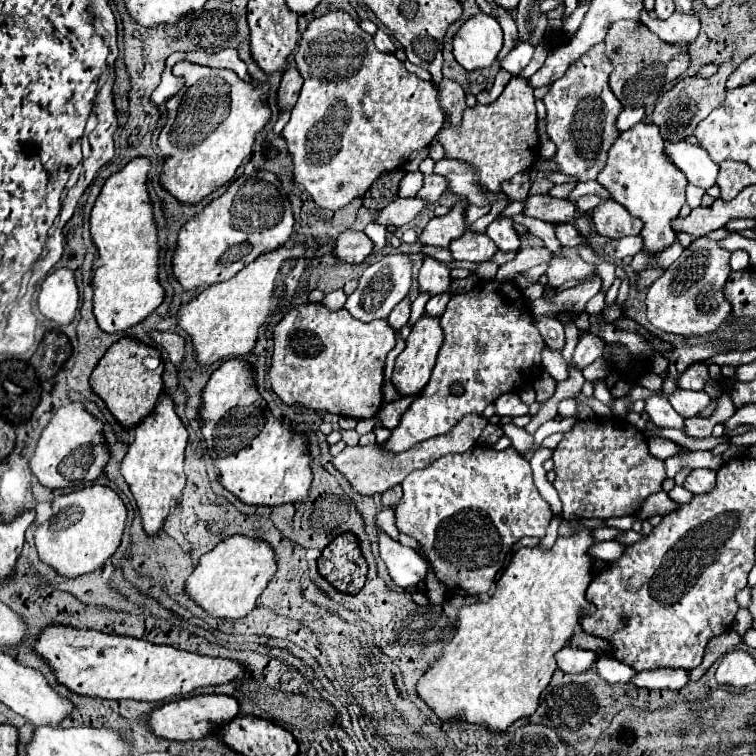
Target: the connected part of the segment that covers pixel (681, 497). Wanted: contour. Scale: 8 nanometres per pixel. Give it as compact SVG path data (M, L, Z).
M675 486L671 492L667 492L667 496L677 504L687 504L693 498L693 494L689 490L685 490L683 486Z

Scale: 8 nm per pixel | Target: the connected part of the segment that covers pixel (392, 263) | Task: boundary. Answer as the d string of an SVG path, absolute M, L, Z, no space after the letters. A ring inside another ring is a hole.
M409 254L383 256L379 262L371 264L361 274L357 290L345 302L345 310L349 310L351 316L361 320L361 322L387 318L389 312L407 296L409 286L411 286L411 260L409 260Z

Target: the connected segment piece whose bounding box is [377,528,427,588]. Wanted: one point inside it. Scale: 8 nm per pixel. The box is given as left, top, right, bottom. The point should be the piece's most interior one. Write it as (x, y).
(404, 565)

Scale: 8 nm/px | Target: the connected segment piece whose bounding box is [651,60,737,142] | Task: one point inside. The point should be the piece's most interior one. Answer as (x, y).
(691, 100)

